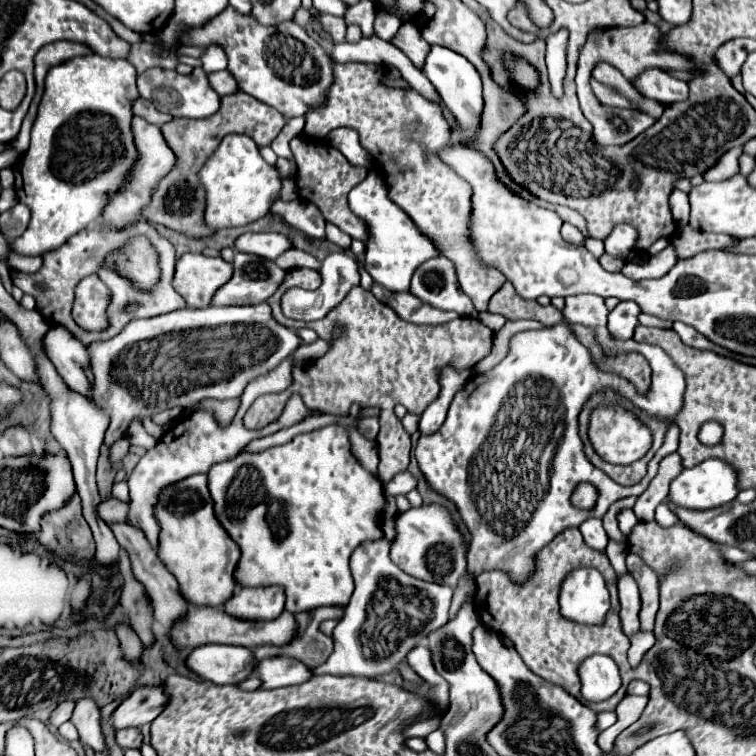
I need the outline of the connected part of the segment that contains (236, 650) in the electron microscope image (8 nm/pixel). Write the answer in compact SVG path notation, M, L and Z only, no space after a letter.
M203 645L191 651L191 655L185 659L185 665L203 681L211 681L215 685L237 685L253 673L255 663L251 661L251 653L253 651L245 647Z

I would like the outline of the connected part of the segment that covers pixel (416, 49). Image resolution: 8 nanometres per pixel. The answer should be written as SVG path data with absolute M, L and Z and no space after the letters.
M415 22L402 24L397 37L393 39L393 45L397 45L413 63L421 69L431 46L423 46L421 31Z

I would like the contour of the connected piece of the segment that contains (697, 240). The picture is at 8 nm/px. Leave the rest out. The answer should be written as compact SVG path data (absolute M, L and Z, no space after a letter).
M679 227L675 237L671 239L675 253L679 259L687 259L697 251L709 249L713 245L717 245L717 249L723 249L727 245L737 245L737 237L731 235L717 235L717 233L701 233L701 231L693 231L691 227Z

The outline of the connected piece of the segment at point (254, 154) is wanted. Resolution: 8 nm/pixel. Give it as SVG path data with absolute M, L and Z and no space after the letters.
M227 135L215 153L201 165L197 179L205 189L205 225L213 231L225 227L243 227L269 213L271 201L279 195L281 177L267 165L249 135Z

